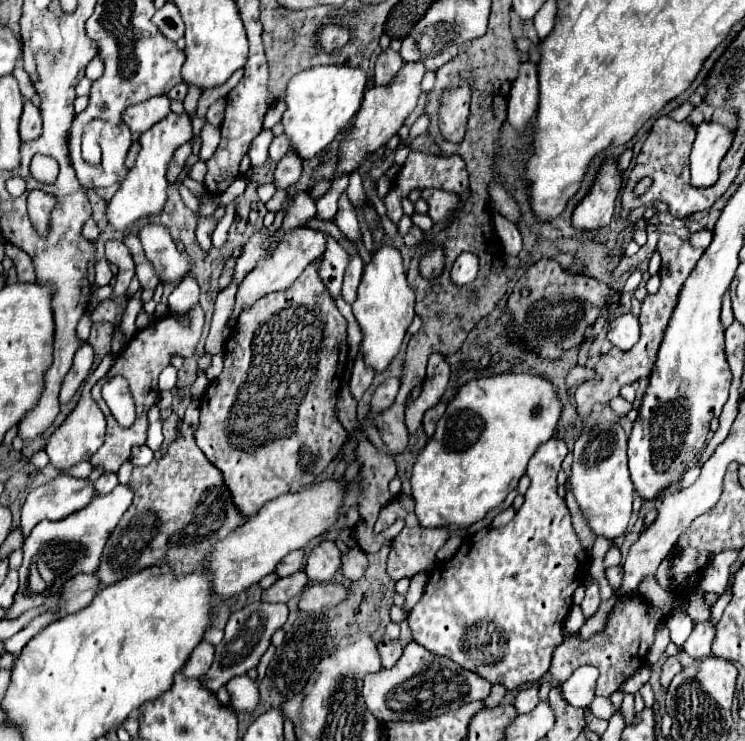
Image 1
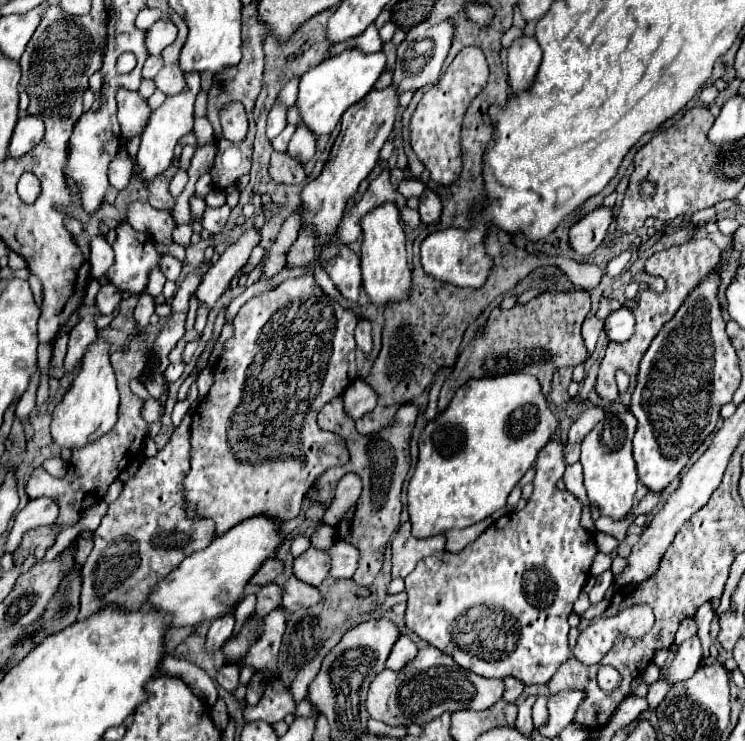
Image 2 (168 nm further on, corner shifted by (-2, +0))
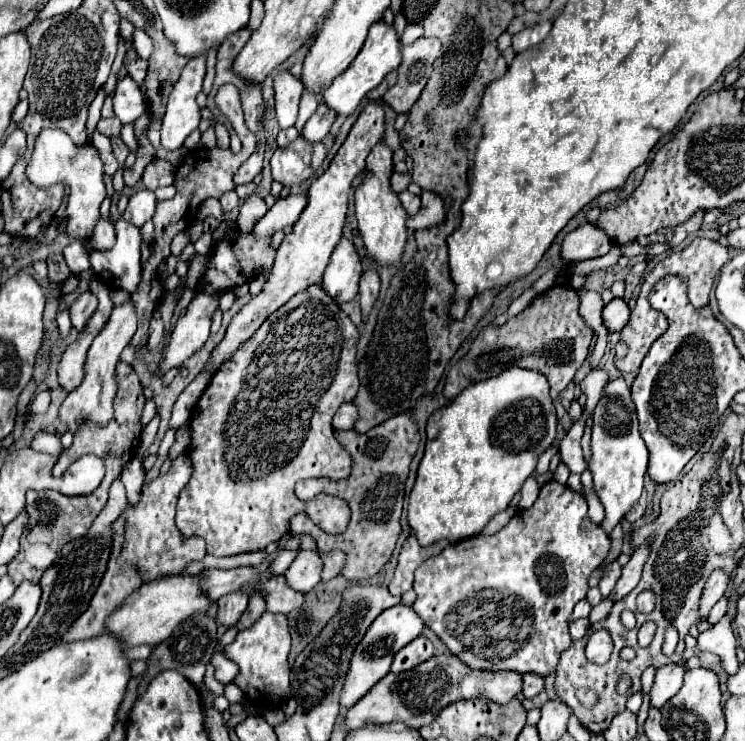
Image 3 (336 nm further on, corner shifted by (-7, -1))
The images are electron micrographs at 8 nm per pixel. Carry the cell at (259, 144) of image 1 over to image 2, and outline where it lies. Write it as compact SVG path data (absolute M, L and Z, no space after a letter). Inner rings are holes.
M276 99L268 113L268 139L272 141L284 127L286 127L286 105Z

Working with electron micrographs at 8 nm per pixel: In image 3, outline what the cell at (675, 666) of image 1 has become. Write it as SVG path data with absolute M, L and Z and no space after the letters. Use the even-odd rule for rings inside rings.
M715 570L715 572L709 576L709 580L707 580L705 586L703 586L701 598L699 598L699 620L691 626L689 634L693 634L693 636L699 634L699 626L701 626L703 622L707 622L713 604L727 592L727 586L729 586L729 580L727 580L725 572Z

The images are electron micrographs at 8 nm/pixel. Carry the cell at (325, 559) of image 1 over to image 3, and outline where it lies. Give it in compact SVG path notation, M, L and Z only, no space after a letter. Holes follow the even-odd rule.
M303 550L297 554L293 564L285 572L285 578L293 590L309 592L321 582L321 570L323 570L323 562L319 552Z

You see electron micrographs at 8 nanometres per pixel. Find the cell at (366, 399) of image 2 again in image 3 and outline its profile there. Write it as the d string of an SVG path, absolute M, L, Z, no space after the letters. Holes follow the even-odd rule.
M347 402L343 404L337 414L333 416L333 428L339 428L339 430L349 430L355 426L359 414L357 414L357 406L353 402Z

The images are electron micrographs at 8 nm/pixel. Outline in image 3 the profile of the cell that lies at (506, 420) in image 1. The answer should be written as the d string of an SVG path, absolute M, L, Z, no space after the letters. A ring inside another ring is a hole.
M509 368L495 378L471 384L451 404L429 418L427 436L425 456L409 496L409 526L421 546L429 546L443 538L459 542L477 536L495 514L509 506L521 484L533 474L539 456L557 438L557 416L553 400L549 398L549 382L537 370Z

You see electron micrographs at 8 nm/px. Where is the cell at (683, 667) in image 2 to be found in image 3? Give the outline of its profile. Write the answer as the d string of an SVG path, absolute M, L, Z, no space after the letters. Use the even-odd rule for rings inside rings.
M667 664L663 668L657 668L655 682L651 688L651 706L661 708L669 698L673 698L677 690L681 690L685 672L685 664Z

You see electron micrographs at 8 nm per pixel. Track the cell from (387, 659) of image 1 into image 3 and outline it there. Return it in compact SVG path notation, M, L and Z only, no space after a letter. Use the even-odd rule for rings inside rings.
M419 636L413 642L409 642L409 646L405 646L405 650L395 654L393 664L391 664L391 672L411 670L431 656L433 656L433 644L425 636Z

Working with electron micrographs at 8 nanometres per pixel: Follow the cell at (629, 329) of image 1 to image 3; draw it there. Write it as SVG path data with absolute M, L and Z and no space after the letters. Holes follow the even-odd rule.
M613 298L605 308L603 308L603 324L609 332L621 332L627 322L629 322L629 306L621 298Z

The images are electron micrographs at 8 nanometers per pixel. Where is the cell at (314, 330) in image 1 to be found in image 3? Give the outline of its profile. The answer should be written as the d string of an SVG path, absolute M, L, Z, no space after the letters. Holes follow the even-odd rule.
M321 284L317 286L309 286L309 290L303 290L301 294L295 294L289 302L285 302L285 306L277 308L275 314L271 314L267 318L267 322L263 322L255 334L245 340L237 352L221 364L219 372L211 378L207 390L203 392L203 396L199 398L193 414L191 414L191 444L187 448L189 458L193 460L193 476L187 484L187 488L181 490L179 494L179 502L177 502L177 528L181 530L183 536L201 536L207 542L207 554L211 556L235 556L241 552L253 552L253 550L261 550L271 542L279 542L285 534L289 534L289 520L299 514L299 512L307 512L309 518L325 532L329 534L341 534L345 532L347 524L349 524L349 510L345 510L345 502L343 500L335 500L333 496L317 496L311 502L301 502L295 496L295 484L299 480L305 478L331 478L331 480L339 480L339 478L347 478L351 474L351 458L349 452L345 448L339 446L339 442L333 436L333 414L337 412L337 408L343 402L353 402L353 398L359 392L359 374L357 374L357 340L359 340L359 332L357 326L351 322L351 318L339 310L339 306L333 302L333 298L329 298L329 294L325 294L325 290L321 288Z

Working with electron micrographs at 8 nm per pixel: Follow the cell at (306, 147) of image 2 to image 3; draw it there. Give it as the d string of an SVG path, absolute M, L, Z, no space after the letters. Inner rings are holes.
M319 104L317 112L307 120L307 124L301 130L303 140L321 142L329 134L329 128L333 122L335 122L335 114L329 108L325 108L323 104Z

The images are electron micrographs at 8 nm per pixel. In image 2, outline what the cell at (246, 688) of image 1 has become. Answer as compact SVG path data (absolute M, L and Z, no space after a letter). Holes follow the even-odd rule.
M222 665L220 669L218 669L218 675L216 675L216 681L218 681L218 685L222 685L226 691L234 691L236 687L238 687L238 673L240 673L240 669L236 667L236 665Z

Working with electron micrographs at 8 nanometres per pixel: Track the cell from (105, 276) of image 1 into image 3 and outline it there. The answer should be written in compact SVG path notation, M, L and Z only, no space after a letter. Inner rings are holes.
M99 220L93 236L89 238L89 246L93 250L109 250L109 246L113 246L113 242L115 242L115 228L113 228L111 220Z

